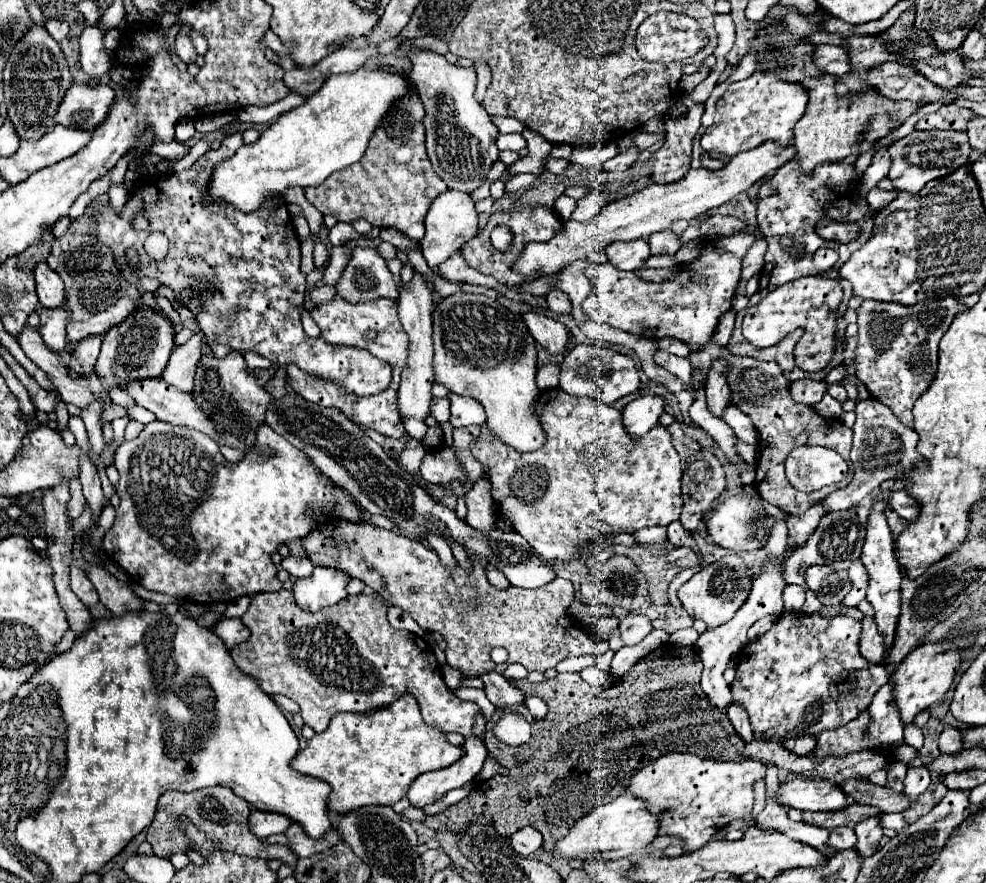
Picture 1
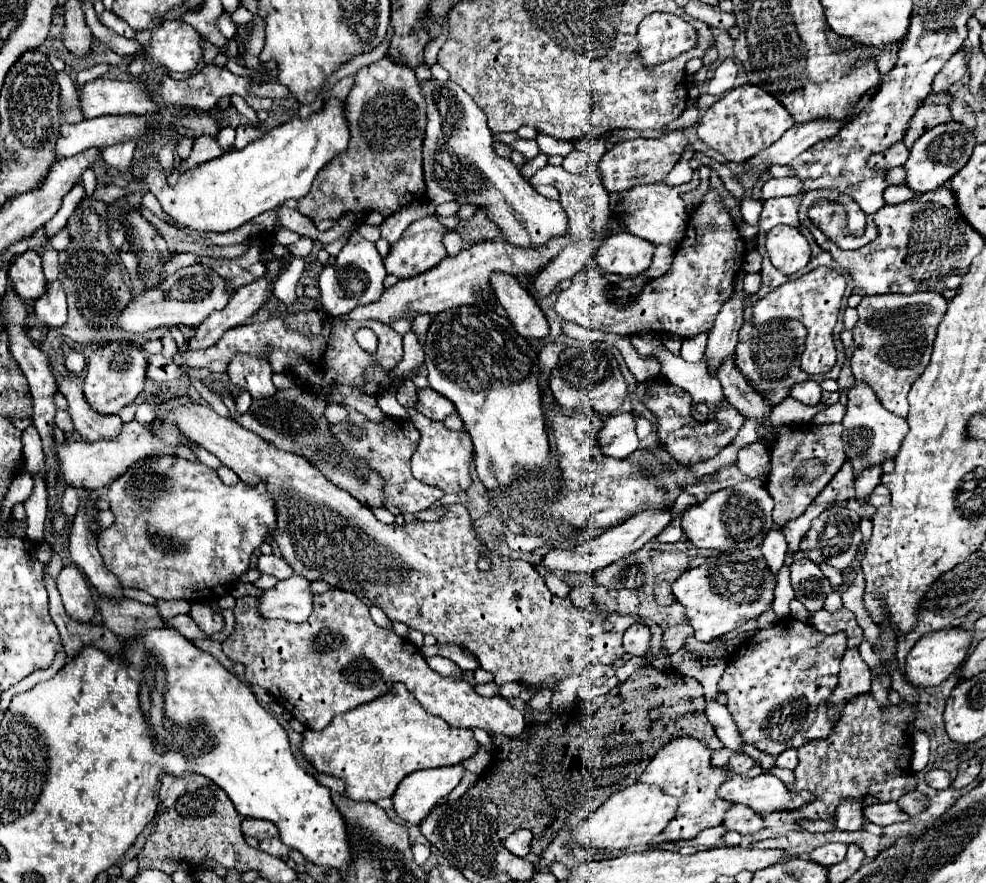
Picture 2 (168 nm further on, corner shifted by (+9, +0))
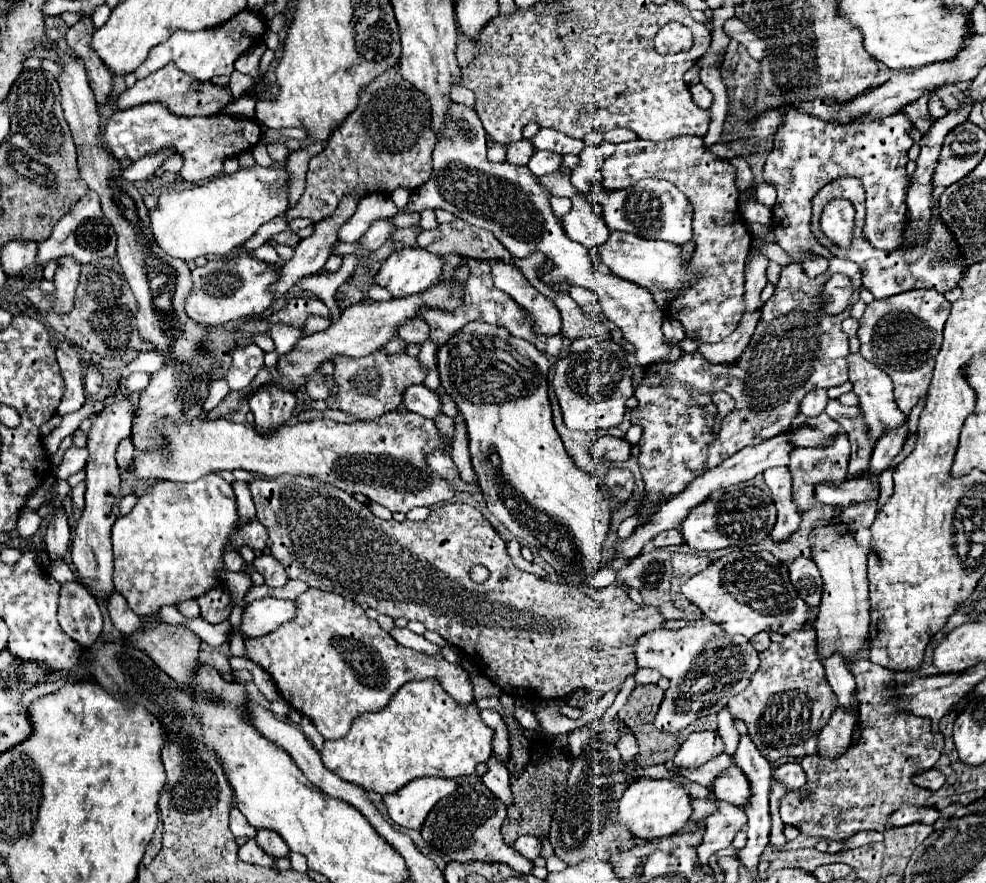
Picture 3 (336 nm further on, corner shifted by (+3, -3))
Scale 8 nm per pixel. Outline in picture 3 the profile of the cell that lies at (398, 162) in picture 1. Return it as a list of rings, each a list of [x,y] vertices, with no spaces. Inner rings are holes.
[[[398,66],[390,68],[382,76],[378,76],[360,98],[358,108],[344,120],[344,124],[332,132],[328,138],[326,148],[310,160],[306,190],[296,208],[286,212],[288,220],[294,218],[310,218],[312,222],[320,222],[322,218],[332,216],[340,198],[348,192],[358,192],[360,196],[382,192],[390,196],[398,186],[406,186],[410,190],[420,188],[432,176],[432,150],[436,146],[436,136],[430,130],[430,104],[426,102],[424,94],[414,90],[410,82],[406,82],[398,74]]]

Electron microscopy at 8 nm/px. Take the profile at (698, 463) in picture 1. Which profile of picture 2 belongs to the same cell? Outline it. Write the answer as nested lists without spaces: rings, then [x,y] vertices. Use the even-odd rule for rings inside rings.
[[[676,515],[670,525],[656,537],[656,541],[660,543],[674,543],[674,541],[680,541],[684,539],[684,531],[682,531],[682,525],[680,525],[680,515]]]

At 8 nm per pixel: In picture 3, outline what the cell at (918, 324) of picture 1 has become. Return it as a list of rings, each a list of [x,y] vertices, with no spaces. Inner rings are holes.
[[[910,290],[886,300],[874,300],[874,312],[860,318],[860,354],[884,370],[894,382],[896,404],[904,414],[926,394],[934,370],[934,360],[942,344],[942,328],[950,314],[950,302],[936,290]]]

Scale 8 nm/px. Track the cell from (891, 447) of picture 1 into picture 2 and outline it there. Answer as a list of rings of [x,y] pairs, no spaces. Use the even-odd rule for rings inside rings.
[[[856,383],[846,395],[848,395],[848,405],[846,405],[846,415],[842,419],[844,453],[846,453],[846,459],[852,463],[854,477],[858,477],[860,471],[874,465],[882,465],[884,461],[896,457],[900,449],[900,439],[904,439],[908,433],[908,423],[906,419],[888,413],[880,405],[878,397],[870,391],[870,387],[866,387],[864,383]]]

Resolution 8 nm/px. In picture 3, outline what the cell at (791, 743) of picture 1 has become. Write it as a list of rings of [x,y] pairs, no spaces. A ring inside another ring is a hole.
[[[796,762],[796,764],[780,764],[776,770],[774,770],[774,780],[780,782],[782,786],[786,786],[788,790],[800,790],[804,784],[806,784],[806,774],[802,770],[802,766]]]

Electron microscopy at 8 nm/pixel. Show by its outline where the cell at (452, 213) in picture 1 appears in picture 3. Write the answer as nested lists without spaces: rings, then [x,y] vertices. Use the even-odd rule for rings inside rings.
[[[424,248],[394,250],[374,276],[374,284],[386,288],[392,298],[420,294],[440,280],[442,260]]]

